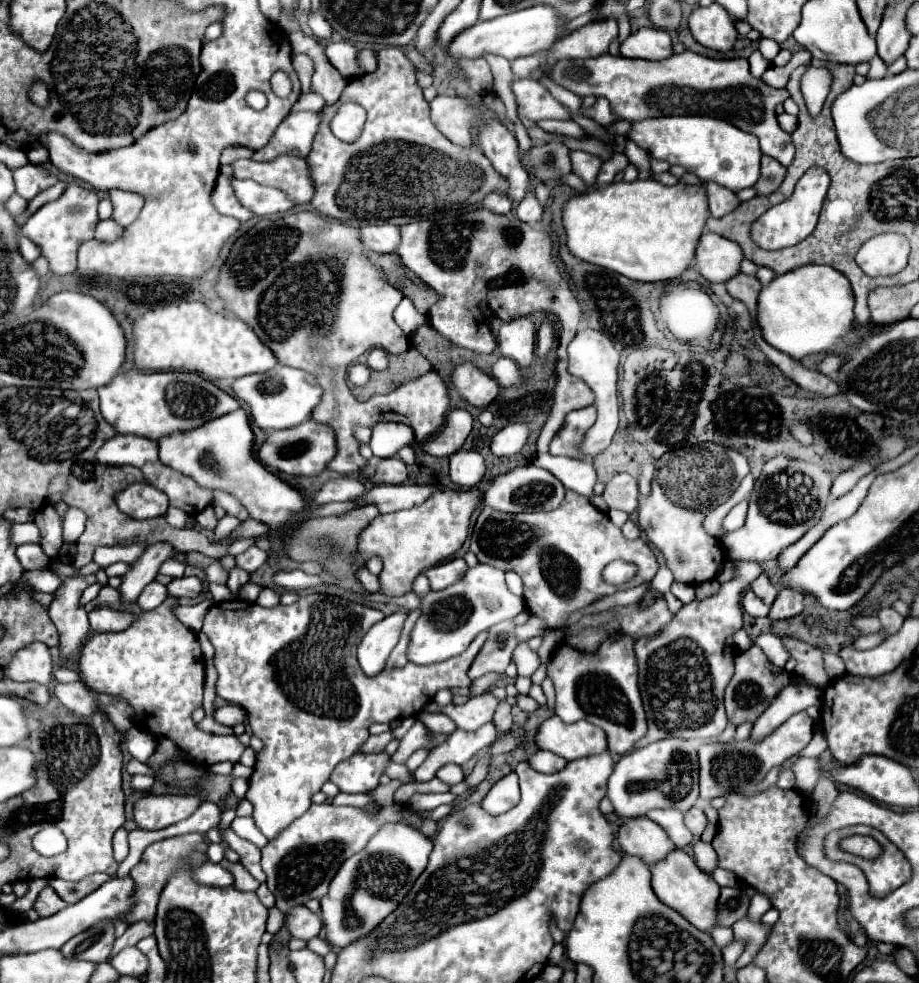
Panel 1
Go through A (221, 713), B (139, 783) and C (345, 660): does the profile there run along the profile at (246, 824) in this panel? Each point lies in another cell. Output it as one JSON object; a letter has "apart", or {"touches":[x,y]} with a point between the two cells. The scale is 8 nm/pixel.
{"A":"apart","B":"apart","C":{"touches":[259,829]}}

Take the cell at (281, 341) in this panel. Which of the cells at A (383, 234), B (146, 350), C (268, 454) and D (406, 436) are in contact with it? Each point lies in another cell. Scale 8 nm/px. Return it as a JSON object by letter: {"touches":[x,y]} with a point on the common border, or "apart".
{"A":{"touches":[359,237]},"B":{"touches":[258,338]},"C":{"touches":[333,434]},"D":{"touches":[398,423]}}

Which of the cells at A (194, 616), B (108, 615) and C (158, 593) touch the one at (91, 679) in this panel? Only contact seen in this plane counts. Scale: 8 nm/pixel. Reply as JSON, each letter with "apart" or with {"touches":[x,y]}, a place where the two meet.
{"A":{"touches":[181,621]},"B":{"touches":[112,630]},"C":{"touches":[156,606]}}

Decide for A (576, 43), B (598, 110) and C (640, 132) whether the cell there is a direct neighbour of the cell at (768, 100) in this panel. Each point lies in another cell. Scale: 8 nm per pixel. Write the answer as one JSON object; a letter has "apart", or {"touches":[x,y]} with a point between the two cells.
{"A":{"touches":[575,58]},"B":{"touches":[609,106]},"C":{"touches":[708,116]}}

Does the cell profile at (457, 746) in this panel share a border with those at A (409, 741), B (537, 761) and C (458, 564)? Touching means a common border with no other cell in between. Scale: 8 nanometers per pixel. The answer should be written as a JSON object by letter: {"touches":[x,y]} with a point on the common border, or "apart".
{"A":{"touches":[440,744]},"B":"apart","C":"apart"}

